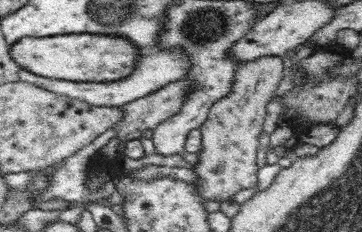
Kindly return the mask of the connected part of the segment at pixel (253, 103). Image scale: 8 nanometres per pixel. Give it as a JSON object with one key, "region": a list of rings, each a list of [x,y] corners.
{"region":[[[280,55],[258,57],[254,61],[240,63],[229,96],[218,100],[210,108],[208,119],[201,127],[202,149],[195,172],[200,177],[197,183],[206,200],[230,200],[240,189],[250,189],[258,183],[256,151],[260,148],[259,137],[266,117],[266,107],[274,91],[284,79],[284,62]]]}

